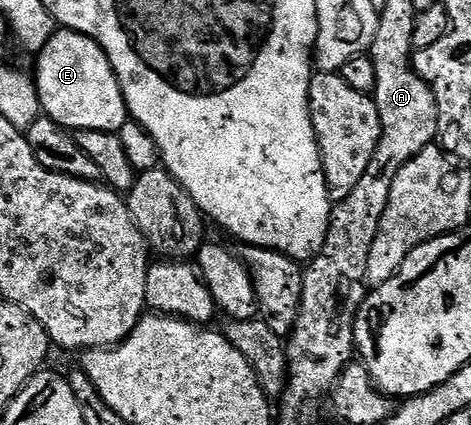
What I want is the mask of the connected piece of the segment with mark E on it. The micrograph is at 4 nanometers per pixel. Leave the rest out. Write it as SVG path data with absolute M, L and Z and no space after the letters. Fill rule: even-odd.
M66 29L56 30L53 38L45 45L45 49L37 53L36 59L39 60L35 63L33 78L35 88L39 91L39 106L46 118L57 121L72 132L97 129L118 133L129 121L127 102L121 93L121 85L117 81L113 65L101 49L101 45L94 43L88 35Z

